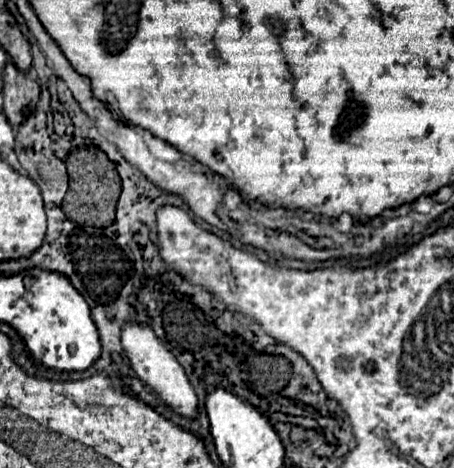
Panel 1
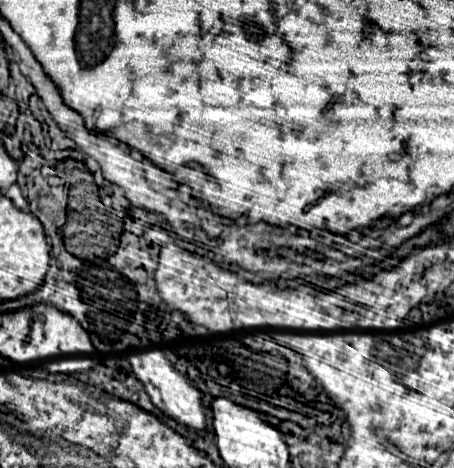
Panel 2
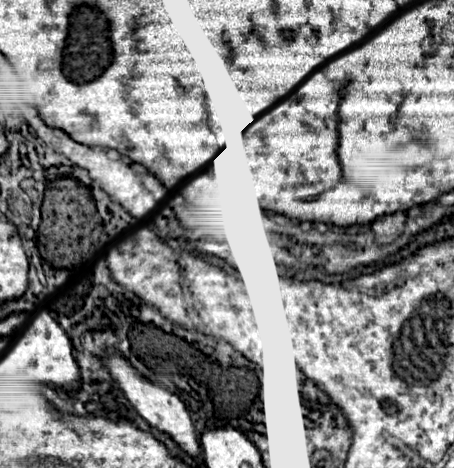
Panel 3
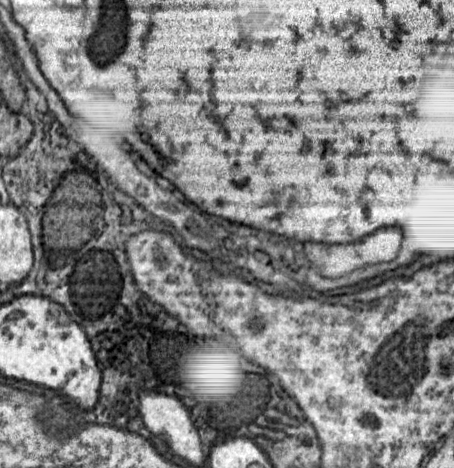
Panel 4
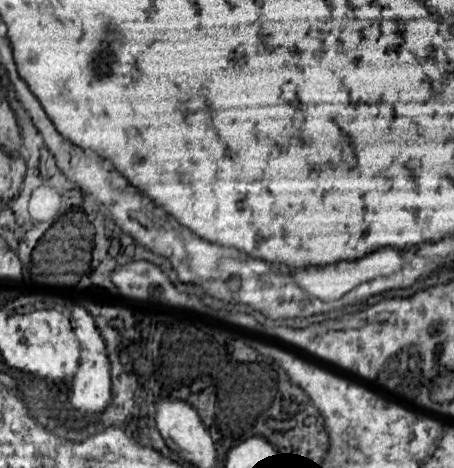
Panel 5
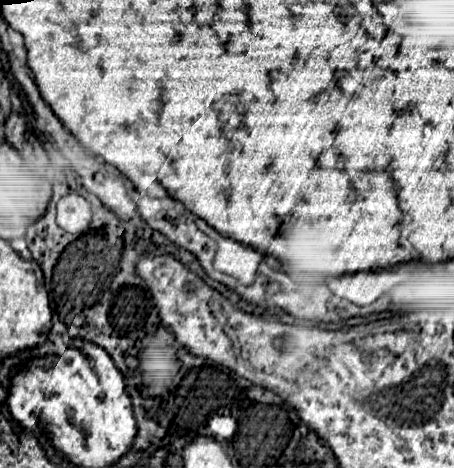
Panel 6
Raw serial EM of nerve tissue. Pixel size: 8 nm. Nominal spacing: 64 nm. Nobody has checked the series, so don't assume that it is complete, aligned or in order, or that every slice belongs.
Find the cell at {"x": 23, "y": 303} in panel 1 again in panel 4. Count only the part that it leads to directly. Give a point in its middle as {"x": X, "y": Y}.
{"x": 32, "y": 339}

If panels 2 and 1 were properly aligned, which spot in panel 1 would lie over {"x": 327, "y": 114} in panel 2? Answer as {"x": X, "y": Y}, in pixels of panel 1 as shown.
{"x": 349, "y": 111}

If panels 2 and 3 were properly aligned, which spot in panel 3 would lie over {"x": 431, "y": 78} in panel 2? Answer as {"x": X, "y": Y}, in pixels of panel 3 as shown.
{"x": 442, "y": 59}

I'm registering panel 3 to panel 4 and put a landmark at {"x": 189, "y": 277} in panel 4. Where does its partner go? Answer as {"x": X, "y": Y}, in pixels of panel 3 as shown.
{"x": 159, "y": 273}

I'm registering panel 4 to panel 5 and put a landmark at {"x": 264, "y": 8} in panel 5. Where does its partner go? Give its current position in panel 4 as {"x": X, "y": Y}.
{"x": 268, "y": 1}

